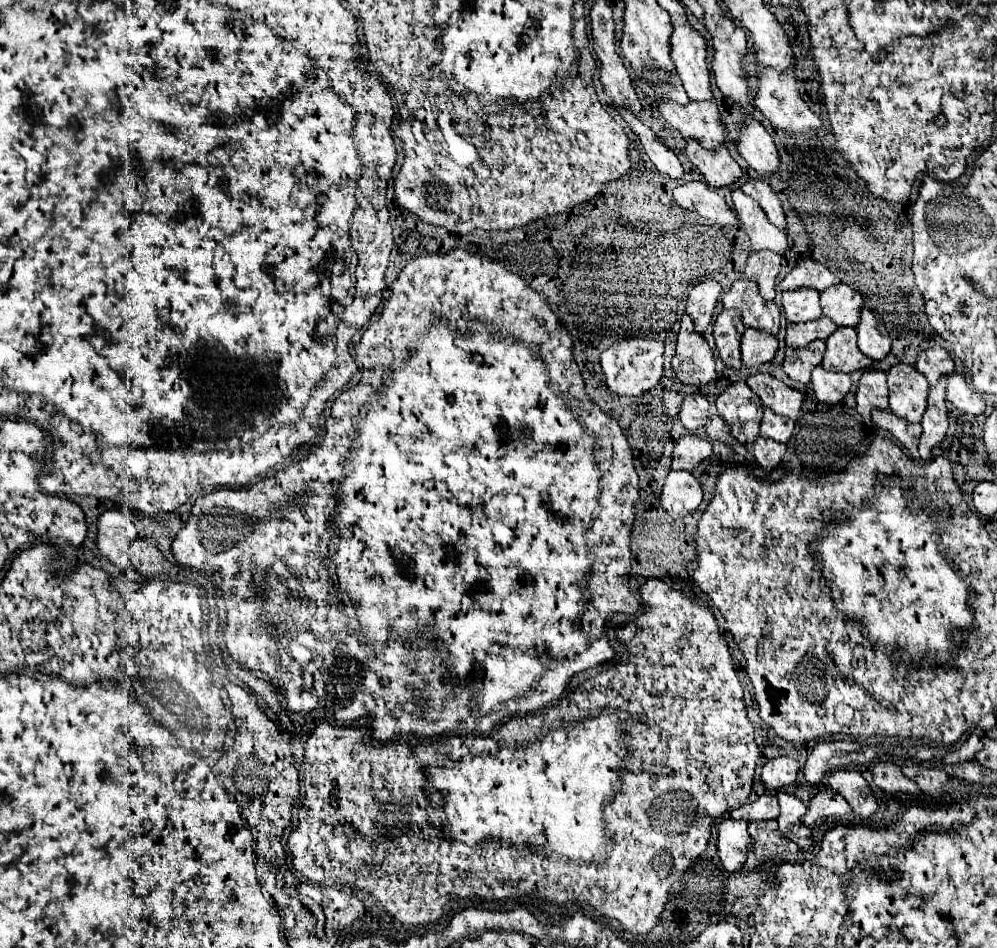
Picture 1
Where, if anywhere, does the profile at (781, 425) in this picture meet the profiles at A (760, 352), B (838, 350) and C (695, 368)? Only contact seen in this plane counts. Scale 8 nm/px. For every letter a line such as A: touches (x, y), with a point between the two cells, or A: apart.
A: apart
B: apart
C: apart

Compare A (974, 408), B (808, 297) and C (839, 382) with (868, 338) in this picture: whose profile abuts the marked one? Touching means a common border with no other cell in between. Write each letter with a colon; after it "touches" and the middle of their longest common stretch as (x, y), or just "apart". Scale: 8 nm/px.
A: apart
B: apart
C: apart

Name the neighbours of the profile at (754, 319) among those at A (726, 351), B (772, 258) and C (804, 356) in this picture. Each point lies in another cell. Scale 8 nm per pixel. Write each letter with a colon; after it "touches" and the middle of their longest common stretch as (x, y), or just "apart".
A: touches (740, 315)
B: touches (758, 289)
C: apart

